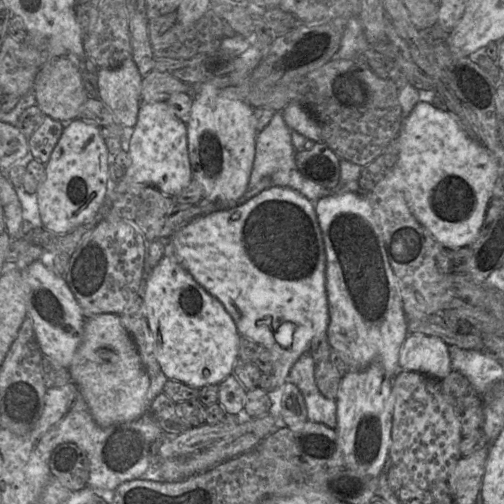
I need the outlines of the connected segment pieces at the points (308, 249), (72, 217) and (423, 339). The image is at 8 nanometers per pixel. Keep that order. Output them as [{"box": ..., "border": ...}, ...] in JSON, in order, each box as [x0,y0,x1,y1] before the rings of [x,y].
[{"box":[165,187,329,388],"border":[[[271,187],[241,204],[229,208],[221,208],[211,214],[190,221],[167,241],[165,246],[166,255],[176,256],[196,282],[223,304],[235,322],[240,336],[249,338],[270,352],[273,361],[273,388],[278,388],[287,381],[292,366],[301,355],[308,351],[311,340],[318,334],[326,333],[329,311],[326,293],[326,253],[323,235],[315,207],[308,198],[293,189]]]},{"box":[36,119,110,234],"border":[[[73,119],[64,128],[45,164],[45,178],[36,196],[43,227],[56,234],[66,234],[91,221],[104,205],[109,181],[110,155],[99,127]]]},{"box":[399,332,453,379],"border":[[[409,332],[400,349],[399,367],[443,379],[453,370],[449,345],[436,336]]]}]

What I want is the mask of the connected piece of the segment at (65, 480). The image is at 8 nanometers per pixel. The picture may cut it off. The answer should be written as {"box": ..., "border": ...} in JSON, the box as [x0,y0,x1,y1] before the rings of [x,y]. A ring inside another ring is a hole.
{"box":[49,443,89,491],"border":[[[63,443],[52,452],[49,460],[52,478],[71,491],[84,489],[89,480],[89,460],[75,443]]]}

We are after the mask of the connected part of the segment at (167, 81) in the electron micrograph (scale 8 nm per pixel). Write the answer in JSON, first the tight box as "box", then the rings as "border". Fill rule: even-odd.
{"box":[141,70,197,104],"border":[[[152,70],[143,77],[141,85],[141,104],[167,101],[175,93],[194,95],[197,85],[188,85],[169,73]]]}

